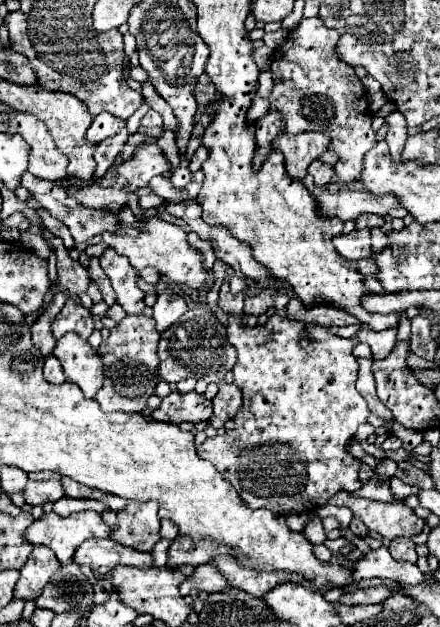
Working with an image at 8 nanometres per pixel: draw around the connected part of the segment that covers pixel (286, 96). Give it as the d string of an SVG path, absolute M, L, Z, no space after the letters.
M318 17L302 19L300 25L288 33L286 43L274 53L274 61L270 65L270 71L274 75L270 107L278 109L284 115L286 133L300 133L300 131L326 133L330 137L328 151L338 155L338 163L334 165L338 179L354 181L356 175L360 175L364 153L376 145L376 133L370 127L372 115L368 111L368 99L364 97L366 91L360 79L356 77L354 69L348 67L344 61L340 61L340 57L336 55L336 43L338 43L338 31L324 27L324 23Z

